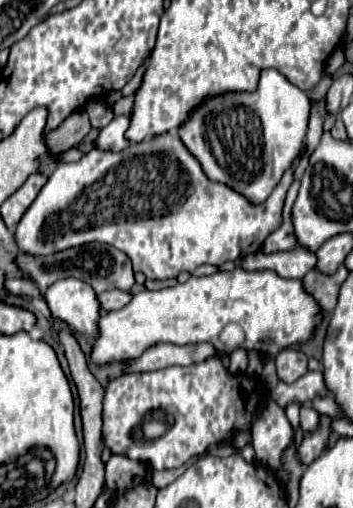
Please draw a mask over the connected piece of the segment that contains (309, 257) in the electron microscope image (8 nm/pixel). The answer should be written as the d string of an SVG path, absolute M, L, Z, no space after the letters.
M295 248L291 252L255 252L243 260L243 268L249 271L273 270L285 278L303 278L311 268L315 268L317 256L307 248Z

